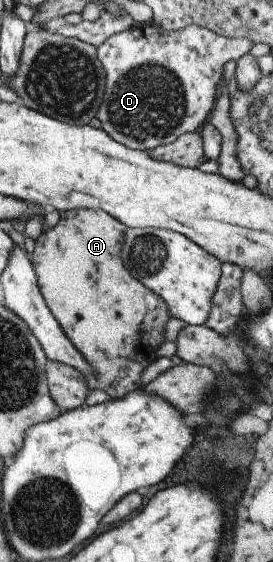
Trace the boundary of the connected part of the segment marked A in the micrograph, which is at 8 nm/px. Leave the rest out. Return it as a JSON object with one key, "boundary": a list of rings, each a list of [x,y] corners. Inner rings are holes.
{"boundary":[[[102,210],[60,211],[60,220],[53,228],[42,231],[35,240],[35,251],[31,255],[38,288],[48,308],[70,342],[90,364],[90,370],[94,370],[100,382],[98,388],[104,390],[110,400],[124,398],[126,394],[144,387],[141,374],[161,358],[156,351],[166,342],[165,326],[172,319],[166,302],[126,270],[120,258],[120,248],[126,240],[126,227]]]}

